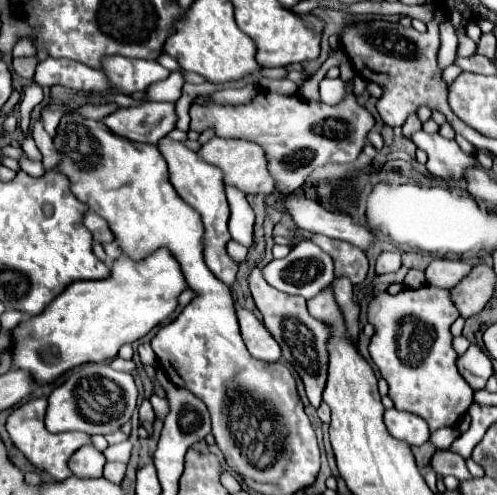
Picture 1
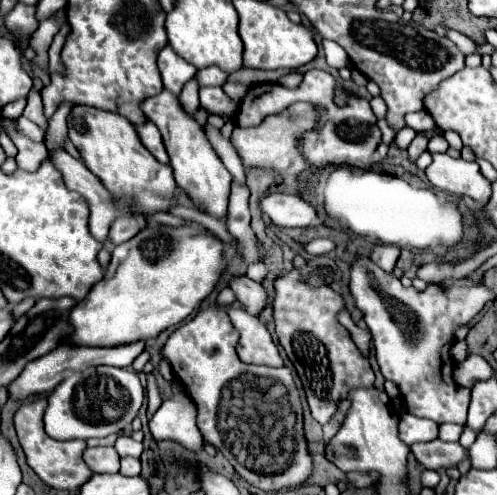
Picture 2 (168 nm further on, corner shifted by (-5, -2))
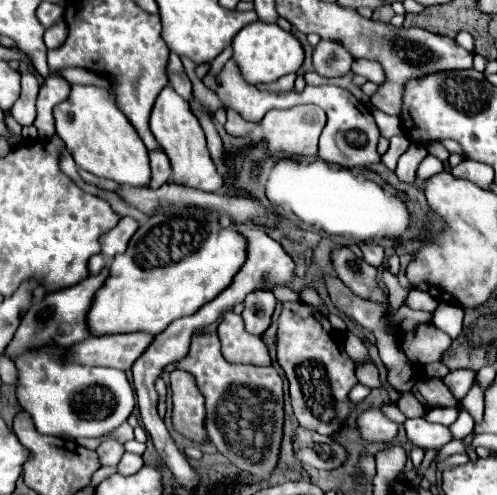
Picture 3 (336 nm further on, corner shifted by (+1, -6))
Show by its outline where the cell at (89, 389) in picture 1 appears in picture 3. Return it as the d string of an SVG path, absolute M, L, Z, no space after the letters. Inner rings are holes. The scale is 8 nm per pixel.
M36 348L34 352L24 352L22 356L12 358L18 370L18 382L16 382L16 398L20 406L32 416L34 426L40 434L52 434L52 436L70 436L70 438L96 438L112 432L122 422L128 420L128 416L134 410L136 398L134 390L122 370L114 368L90 368L82 366L78 362L66 362L58 360L58 348Z

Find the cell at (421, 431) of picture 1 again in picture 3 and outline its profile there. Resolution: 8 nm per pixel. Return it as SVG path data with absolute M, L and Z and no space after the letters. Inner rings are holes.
M424 418L406 420L404 426L406 426L408 440L410 440L414 446L420 446L420 448L424 448L424 450L428 450L428 448L440 450L444 444L448 444L448 442L454 440L450 428L446 428L446 426L442 426L442 424L430 424L430 422L426 422Z

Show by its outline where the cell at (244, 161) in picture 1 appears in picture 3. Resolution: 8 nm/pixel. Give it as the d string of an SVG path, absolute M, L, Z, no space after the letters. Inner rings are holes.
M294 106L290 110L270 110L260 126L262 126L262 136L268 142L268 150L274 154L284 152L284 156L310 156L316 158L318 156L318 138L320 132L326 124L326 114L322 112L322 108L318 106Z

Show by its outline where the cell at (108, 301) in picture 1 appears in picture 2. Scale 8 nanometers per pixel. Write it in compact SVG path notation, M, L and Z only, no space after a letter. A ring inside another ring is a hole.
M190 222L182 228L144 228L132 240L116 246L112 252L110 270L106 270L104 278L92 286L88 296L70 310L68 324L72 326L72 334L64 338L62 344L108 348L156 338L162 330L184 322L200 306L200 302L214 290L224 266L226 262L222 256L222 242L206 232L200 224Z

